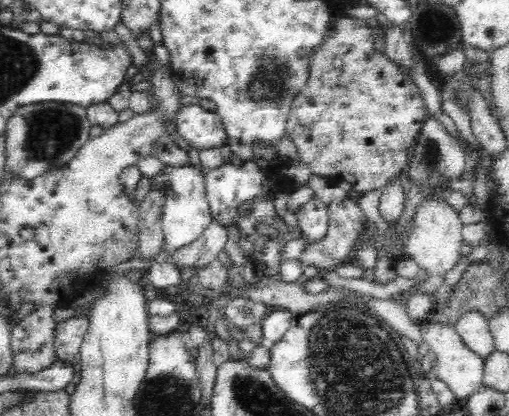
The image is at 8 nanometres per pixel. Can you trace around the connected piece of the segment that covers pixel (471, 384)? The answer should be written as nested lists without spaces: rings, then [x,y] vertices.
[[[428,320],[420,325],[420,331],[426,350],[433,356],[436,377],[449,384],[450,390],[454,392],[458,400],[466,400],[483,385],[485,357],[465,345],[461,335],[455,329],[455,325],[438,320]]]

